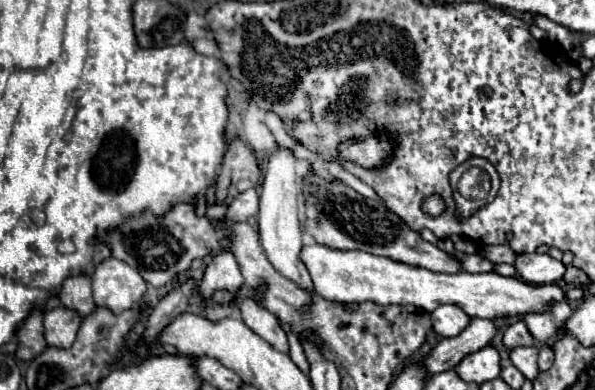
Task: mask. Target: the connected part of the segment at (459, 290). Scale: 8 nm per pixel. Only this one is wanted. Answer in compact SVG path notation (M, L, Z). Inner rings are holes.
M319 243L305 245L301 249L301 261L307 267L317 295L327 301L339 303L365 303L373 301L377 305L415 305L425 311L435 311L439 305L453 303L461 307L469 317L497 319L497 317L517 317L527 313L551 311L555 303L565 299L559 285L533 285L517 277L503 277L495 271L491 273L467 273L459 271L455 275L433 273L421 267L409 267L405 263L395 263L385 257L375 257L365 251L343 251L331 249Z

